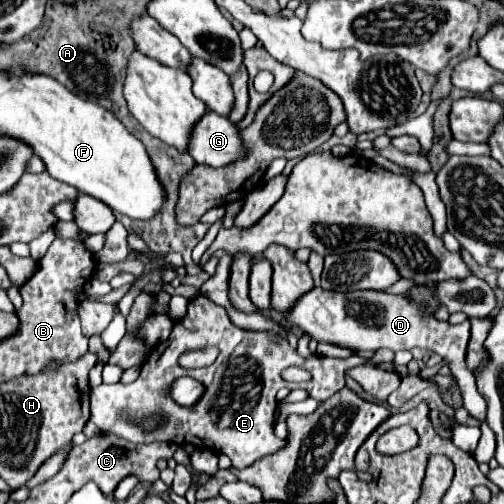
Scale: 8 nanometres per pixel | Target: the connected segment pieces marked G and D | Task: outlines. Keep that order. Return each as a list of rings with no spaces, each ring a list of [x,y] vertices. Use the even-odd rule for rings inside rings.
[[[207,111],[193,127],[187,153],[203,165],[225,167],[245,155],[239,129],[223,115]]]
[[[315,287],[301,295],[295,305],[285,313],[285,319],[293,325],[307,331],[317,341],[329,341],[337,343],[341,347],[353,347],[357,353],[361,351],[377,351],[377,349],[413,349],[423,347],[433,353],[439,353],[443,359],[449,361],[451,373],[459,383],[459,389],[463,393],[463,407],[469,411],[469,415],[477,421],[481,421],[481,439],[479,447],[473,453],[473,457],[479,463],[489,463],[495,455],[495,435],[487,425],[487,403],[477,393],[475,377],[469,373],[465,363],[467,343],[469,343],[469,323],[461,325],[449,325],[441,323],[435,317],[423,317],[425,305],[417,305],[409,301],[405,295],[389,295],[383,291],[353,291],[353,293],[335,293],[325,291],[321,287]]]

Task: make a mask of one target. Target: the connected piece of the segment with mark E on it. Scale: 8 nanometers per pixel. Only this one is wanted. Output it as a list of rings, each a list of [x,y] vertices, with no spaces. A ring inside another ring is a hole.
[[[199,295],[189,301],[187,313],[183,319],[173,319],[171,335],[165,343],[153,347],[141,365],[139,377],[129,383],[115,383],[115,385],[99,385],[91,391],[91,421],[99,425],[101,431],[113,431],[131,443],[151,443],[151,441],[169,441],[175,445],[189,443],[197,449],[207,447],[215,449],[217,453],[225,453],[233,469],[245,469],[255,461],[263,459],[265,455],[277,453],[285,441],[277,439],[273,433],[275,423],[275,395],[281,387],[289,389],[301,388],[309,391],[309,397],[325,401],[335,395],[339,389],[345,387],[345,373],[353,367],[367,363],[365,357],[353,355],[349,359],[333,359],[321,355],[301,357],[285,337],[271,333],[271,331],[247,331],[235,327],[227,315],[227,311]],[[215,345],[221,349],[217,361],[203,369],[183,369],[177,365],[177,359],[185,351],[203,349]],[[289,365],[303,367],[311,373],[311,383],[287,383],[281,379],[281,371]],[[183,375],[195,377],[203,387],[205,393],[201,399],[191,405],[183,407],[177,405],[171,395],[167,393],[171,383]],[[127,409],[129,415],[153,415],[165,413],[167,423],[151,433],[145,433],[145,441],[137,441],[137,429],[127,425],[129,421],[119,421],[119,411]]]

